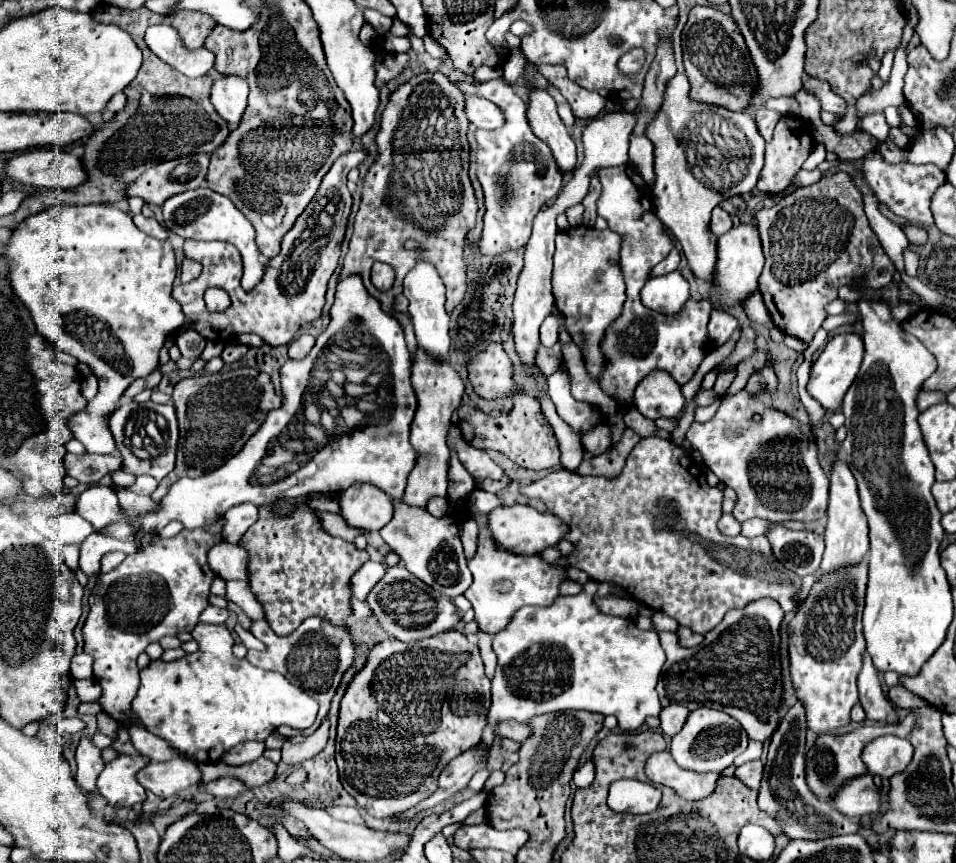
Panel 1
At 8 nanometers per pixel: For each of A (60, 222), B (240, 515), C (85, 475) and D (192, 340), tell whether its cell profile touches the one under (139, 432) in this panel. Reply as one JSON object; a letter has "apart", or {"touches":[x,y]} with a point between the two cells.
{"A":{"touches":[111,432]},"B":"apart","C":{"touches":[121,460]},"D":"apart"}

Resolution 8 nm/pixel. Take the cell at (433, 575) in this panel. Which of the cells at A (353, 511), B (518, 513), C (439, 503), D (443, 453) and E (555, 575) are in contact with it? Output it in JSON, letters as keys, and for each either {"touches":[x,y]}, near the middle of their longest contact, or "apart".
{"A":{"touches":[391,516]},"B":"apart","C":{"touches":[433,515]},"D":{"touches":[412,505]},"E":{"touches":[471,575]}}

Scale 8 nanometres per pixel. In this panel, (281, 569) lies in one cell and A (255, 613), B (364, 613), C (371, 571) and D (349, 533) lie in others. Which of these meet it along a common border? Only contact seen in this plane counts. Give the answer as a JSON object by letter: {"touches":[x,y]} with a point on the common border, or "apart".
{"A":{"touches":[256,599]},"B":{"touches":[351,607]},"C":{"touches":[351,578]},"D":{"touches":[329,532]}}

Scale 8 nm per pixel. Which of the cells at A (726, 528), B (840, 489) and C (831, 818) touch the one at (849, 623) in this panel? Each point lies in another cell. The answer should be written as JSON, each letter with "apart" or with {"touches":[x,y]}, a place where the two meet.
{"A":"apart","B":{"touches":[832,572]},"C":{"touches":[805,712]}}

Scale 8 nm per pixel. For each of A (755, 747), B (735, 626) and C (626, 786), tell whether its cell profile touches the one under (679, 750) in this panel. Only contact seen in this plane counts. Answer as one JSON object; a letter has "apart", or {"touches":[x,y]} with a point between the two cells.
{"A":{"touches":[743,751]},"B":{"touches":[728,714]},"C":"apart"}

